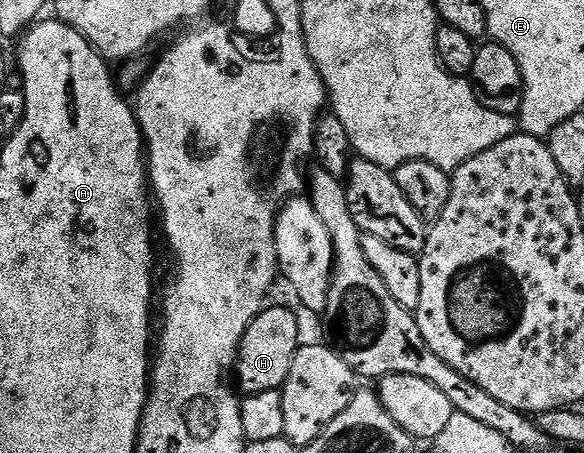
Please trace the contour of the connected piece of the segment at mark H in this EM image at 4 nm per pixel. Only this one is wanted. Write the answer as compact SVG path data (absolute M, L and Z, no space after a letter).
M280 305L274 306L273 309L272 306L266 307L250 323L250 327L244 333L240 349L236 352L234 381L239 392L247 395L258 391L283 389L286 375L290 375L290 363L294 363L294 355L301 344L299 319Z

